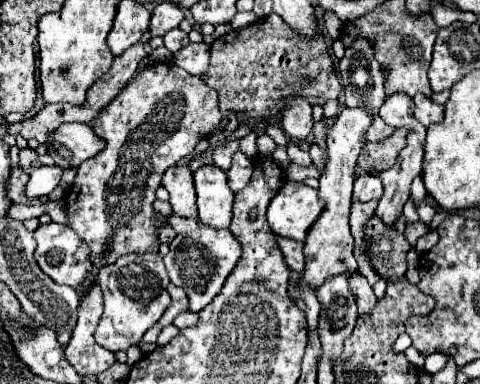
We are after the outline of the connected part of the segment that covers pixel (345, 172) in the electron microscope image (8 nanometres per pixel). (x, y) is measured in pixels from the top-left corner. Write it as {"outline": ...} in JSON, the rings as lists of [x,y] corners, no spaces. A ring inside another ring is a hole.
{"outline":[[[344,107],[340,115],[334,119],[332,127],[326,135],[326,169],[320,175],[320,187],[318,197],[326,203],[324,211],[316,219],[316,223],[308,229],[306,241],[304,241],[304,257],[306,265],[298,279],[298,293],[312,289],[316,291],[330,275],[340,275],[346,271],[356,271],[356,259],[354,259],[354,237],[350,233],[350,199],[352,199],[352,183],[354,183],[354,171],[356,171],[356,159],[360,155],[362,145],[366,143],[366,129],[374,121],[374,113],[368,107]]]}

